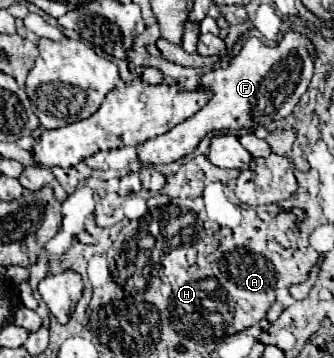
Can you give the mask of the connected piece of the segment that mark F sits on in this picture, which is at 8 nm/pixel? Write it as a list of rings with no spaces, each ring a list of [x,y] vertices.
[[[286,30],[276,46],[264,44],[260,38],[252,36],[242,46],[240,54],[234,56],[228,66],[210,70],[202,76],[200,86],[214,90],[212,100],[198,110],[186,122],[174,126],[170,132],[144,142],[138,158],[142,164],[170,164],[198,146],[198,142],[214,130],[252,130],[254,126],[264,126],[272,120],[286,118],[300,96],[306,92],[310,78],[314,74],[316,46],[304,34],[296,30]]]

